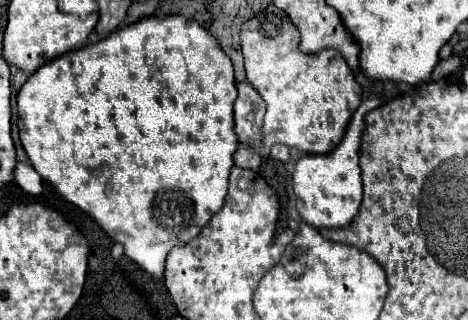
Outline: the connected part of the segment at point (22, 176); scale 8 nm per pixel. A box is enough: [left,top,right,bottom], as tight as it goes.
[16,163,44,195]

